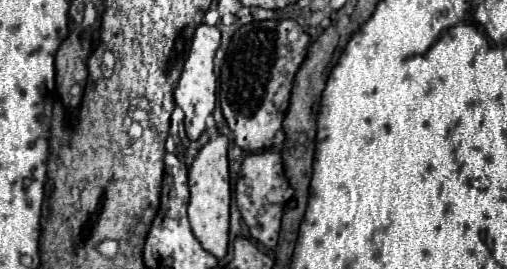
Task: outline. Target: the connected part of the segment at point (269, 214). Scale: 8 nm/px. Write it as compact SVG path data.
M257 152L257 154L249 154L243 160L241 174L239 174L237 184L235 184L237 208L243 216L243 220L247 222L251 236L255 240L263 242L267 248L275 248L275 244L277 244L283 204L291 196L293 196L293 190L283 176L283 160L277 152Z

